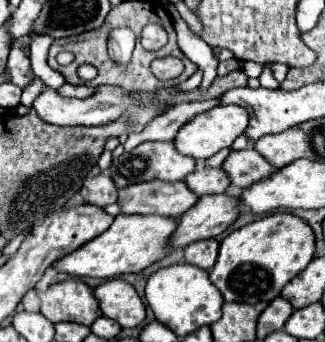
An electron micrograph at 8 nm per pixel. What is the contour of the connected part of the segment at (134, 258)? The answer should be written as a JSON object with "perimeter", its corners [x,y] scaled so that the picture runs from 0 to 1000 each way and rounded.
{"perimeter":[[[366,629],[323,681],[262,711],[218,746],[182,757],[169,781],[212,804],[305,816],[342,816],[385,798],[428,798],[526,740],[520,699],[545,670],[545,646],[545,635],[526,640],[495,629]]]}

